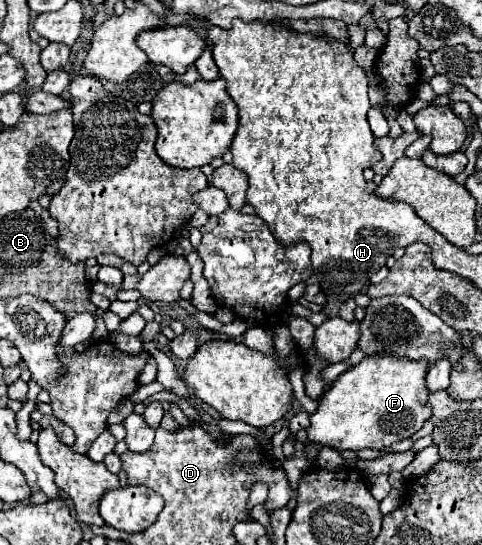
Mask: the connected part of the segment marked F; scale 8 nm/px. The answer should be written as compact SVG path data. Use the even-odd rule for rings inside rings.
M366 356L360 364L348 368L322 392L316 402L316 412L310 414L308 440L318 446L344 450L388 448L400 440L410 438L430 418L428 394L424 376L426 362L394 358L394 356Z

